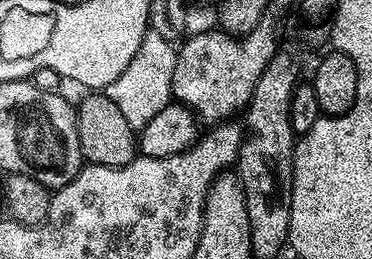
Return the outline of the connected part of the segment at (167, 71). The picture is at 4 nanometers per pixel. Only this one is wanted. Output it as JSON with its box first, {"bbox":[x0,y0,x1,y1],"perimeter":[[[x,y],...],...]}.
{"bbox":[104,28,176,130],"perimeter":[[[150,28],[144,33],[139,48],[134,58],[130,60],[130,64],[126,66],[126,70],[104,89],[105,95],[118,106],[121,113],[125,115],[126,122],[129,122],[132,128],[139,130],[146,127],[158,111],[171,103],[176,54],[175,45],[161,36],[160,32]]]}

